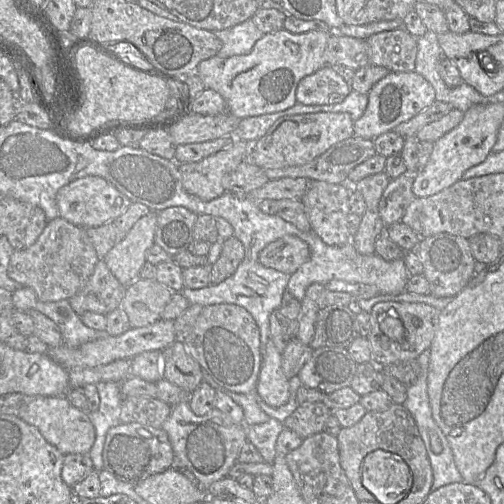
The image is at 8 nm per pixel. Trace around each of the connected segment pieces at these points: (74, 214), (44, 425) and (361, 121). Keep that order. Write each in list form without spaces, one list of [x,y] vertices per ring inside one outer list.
[[[85,176],[61,187],[56,194],[59,216],[81,228],[97,227],[122,215],[132,203],[128,197],[99,176]]]
[[[66,396],[28,398],[17,415],[26,423],[35,426],[45,440],[55,446],[63,455],[88,454],[95,438],[95,428],[88,414],[74,407]]]
[[[390,71],[368,92],[368,103],[363,115],[354,122],[354,135],[374,140],[377,136],[391,131],[430,107],[436,101],[433,86],[416,71]]]

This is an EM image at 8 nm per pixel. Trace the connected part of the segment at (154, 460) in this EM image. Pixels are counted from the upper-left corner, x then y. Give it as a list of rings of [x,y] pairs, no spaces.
[[[121,423],[108,430],[102,457],[104,470],[118,480],[136,485],[146,478],[162,473],[176,464],[168,434],[162,428],[154,428],[140,423]]]

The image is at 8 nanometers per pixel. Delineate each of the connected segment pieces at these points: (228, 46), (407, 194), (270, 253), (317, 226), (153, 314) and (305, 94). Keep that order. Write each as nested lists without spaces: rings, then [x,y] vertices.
[[[251,19],[215,31],[215,34],[222,42],[222,48],[217,53],[222,58],[250,53],[256,41],[264,35]]]
[[[404,173],[390,181],[379,201],[378,211],[385,229],[401,221],[407,207],[416,198],[412,192],[414,176]]]
[[[286,235],[259,252],[259,262],[287,275],[293,274],[310,258],[309,245],[294,235]]]
[[[310,180],[301,198],[312,232],[330,246],[352,242],[348,230],[351,186]]]
[[[137,278],[126,287],[121,308],[127,314],[131,328],[146,327],[161,319],[161,314],[175,292],[156,280]]]
[[[326,65],[300,80],[296,101],[304,105],[330,105],[342,102],[351,86],[336,71]]]

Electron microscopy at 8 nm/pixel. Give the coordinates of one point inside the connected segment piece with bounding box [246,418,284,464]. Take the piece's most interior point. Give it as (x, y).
(263, 436)

